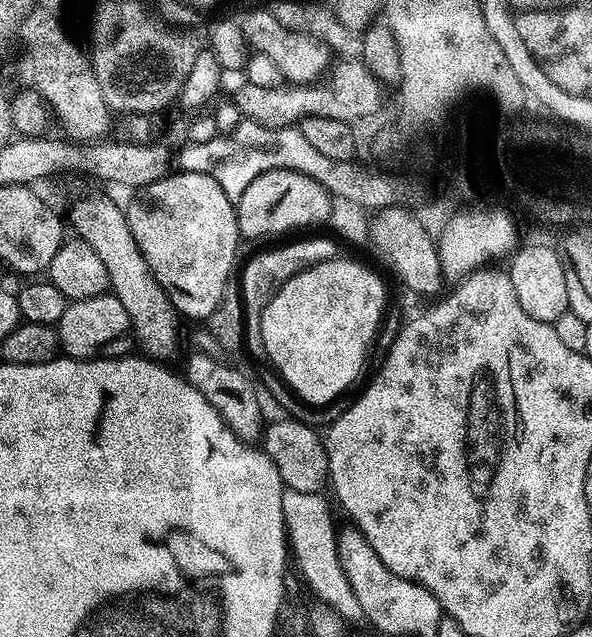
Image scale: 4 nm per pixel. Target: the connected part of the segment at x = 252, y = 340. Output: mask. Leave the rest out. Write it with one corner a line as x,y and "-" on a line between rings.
332,237
329,238
301,238
298,242
289,242
286,246
275,247
274,250
265,250
262,254
255,255
246,264
241,278
239,274
241,305
245,308
244,349
247,348
258,356
264,355
263,332
261,331
263,308
267,308
267,304
279,292
279,288
283,288
283,284
287,284
287,280
291,280
291,276
309,270
315,264
338,257
339,250
335,244
337,242

